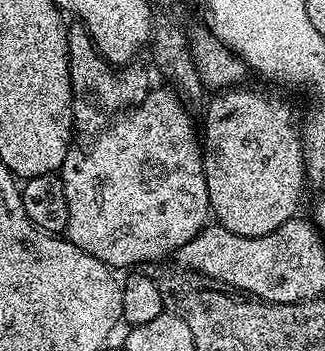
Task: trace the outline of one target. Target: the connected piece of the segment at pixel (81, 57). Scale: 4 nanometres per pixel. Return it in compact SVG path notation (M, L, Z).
M75 20L70 23L67 43L69 44L69 80L74 129L88 136L101 134L111 125L120 111L143 101L145 97L145 90L142 90L143 82L139 78L131 78L126 82L119 75L122 73L117 72L116 67L100 58L99 51L95 49L93 40L82 22Z

